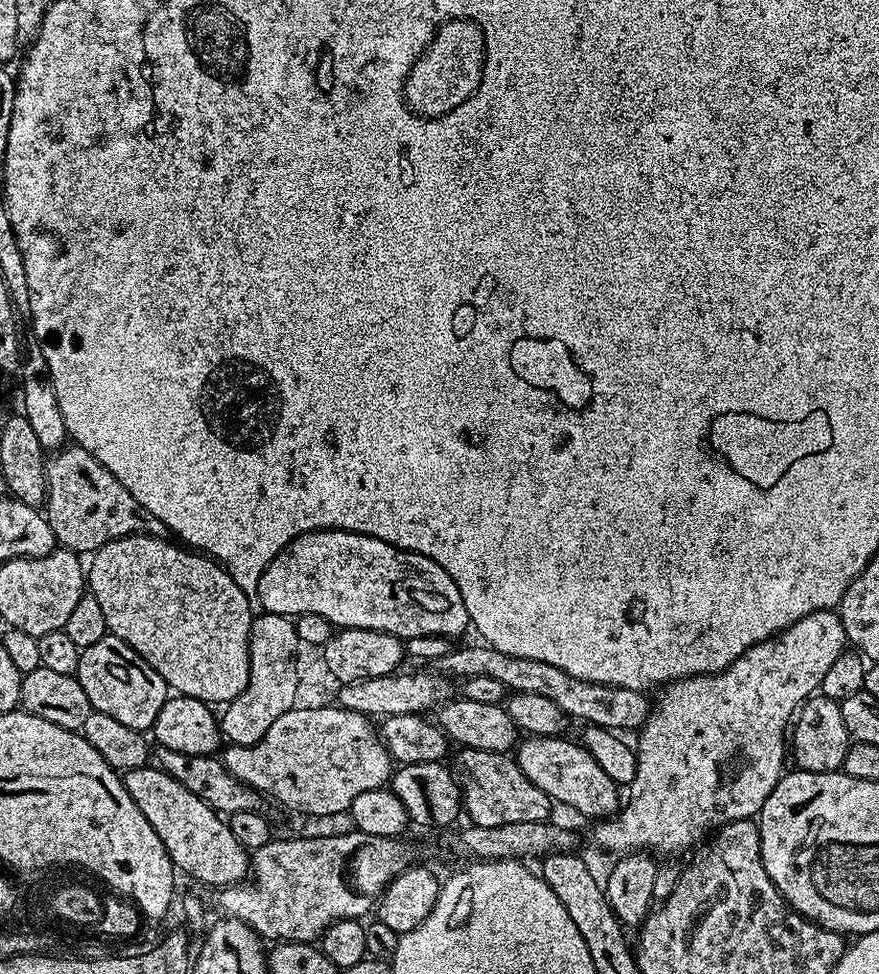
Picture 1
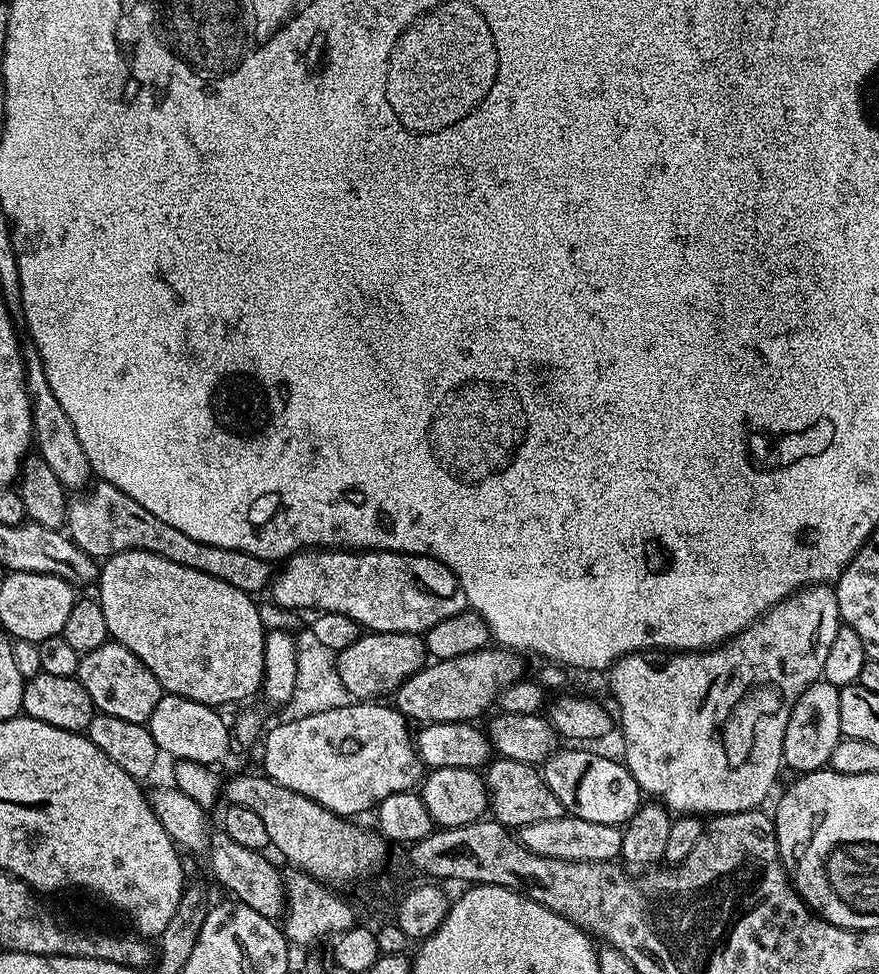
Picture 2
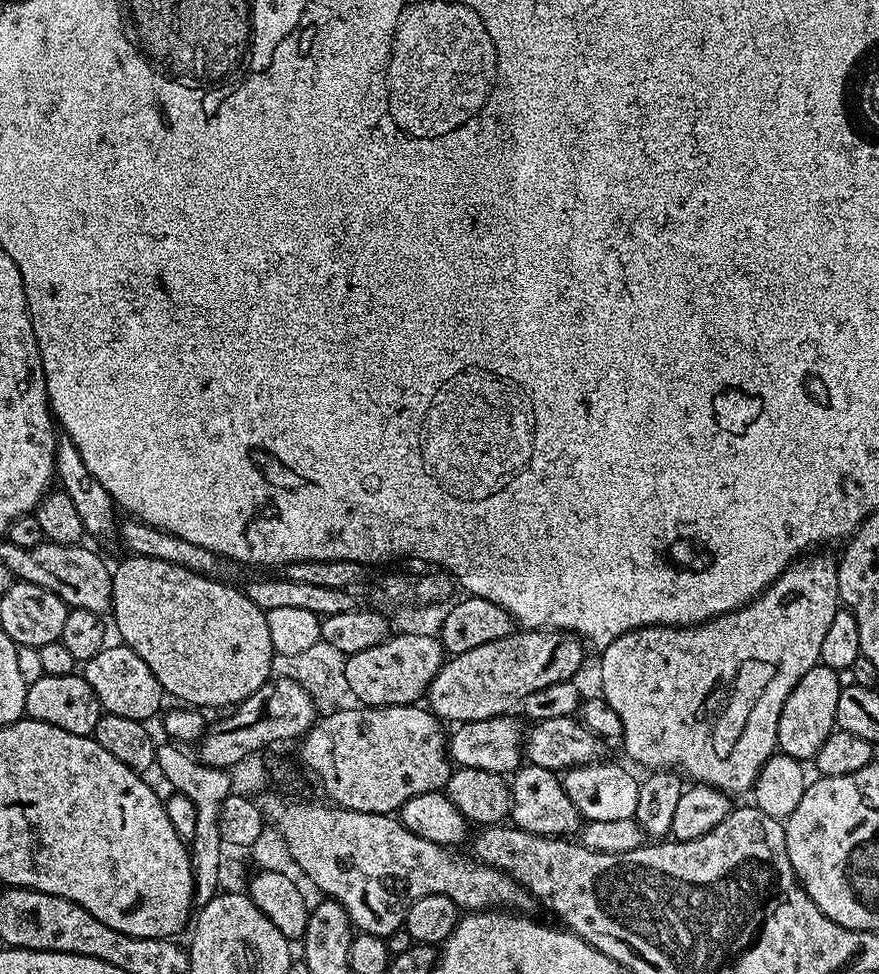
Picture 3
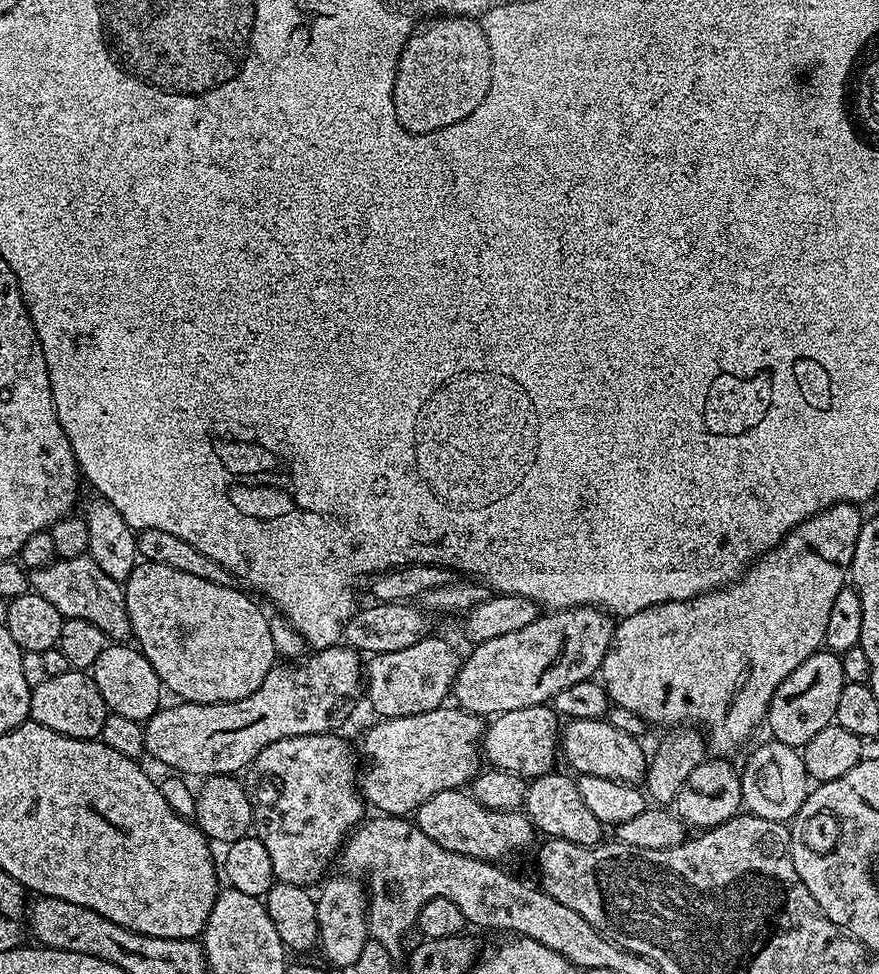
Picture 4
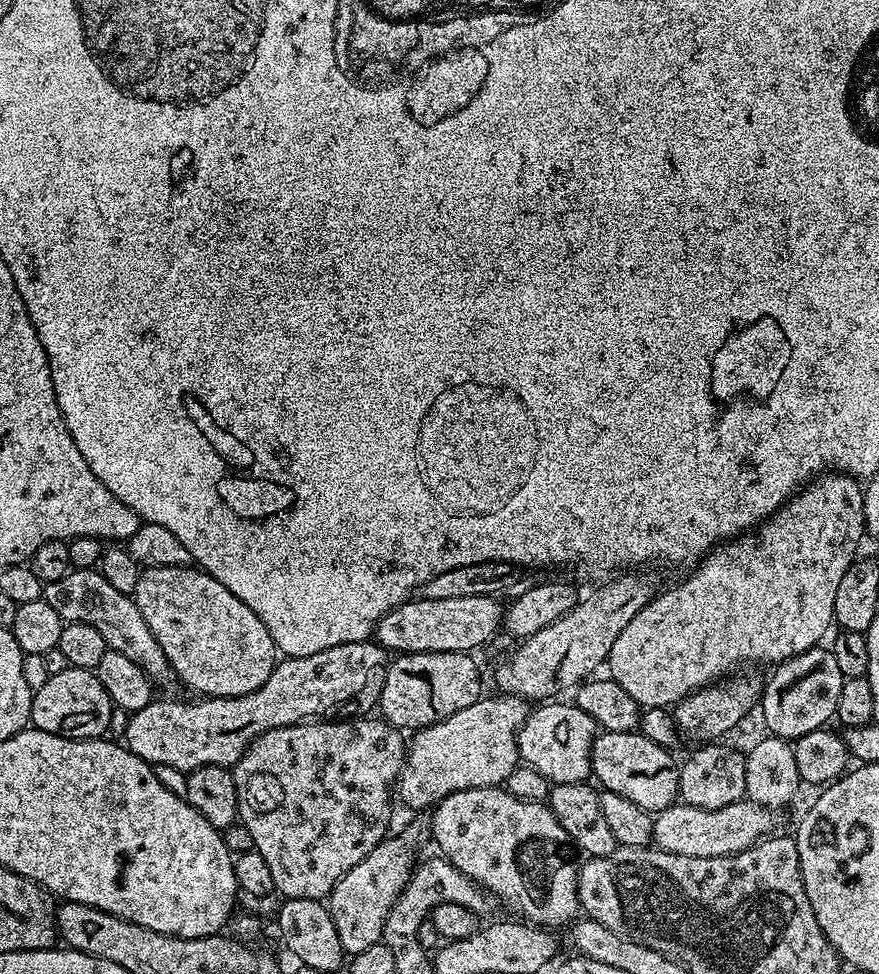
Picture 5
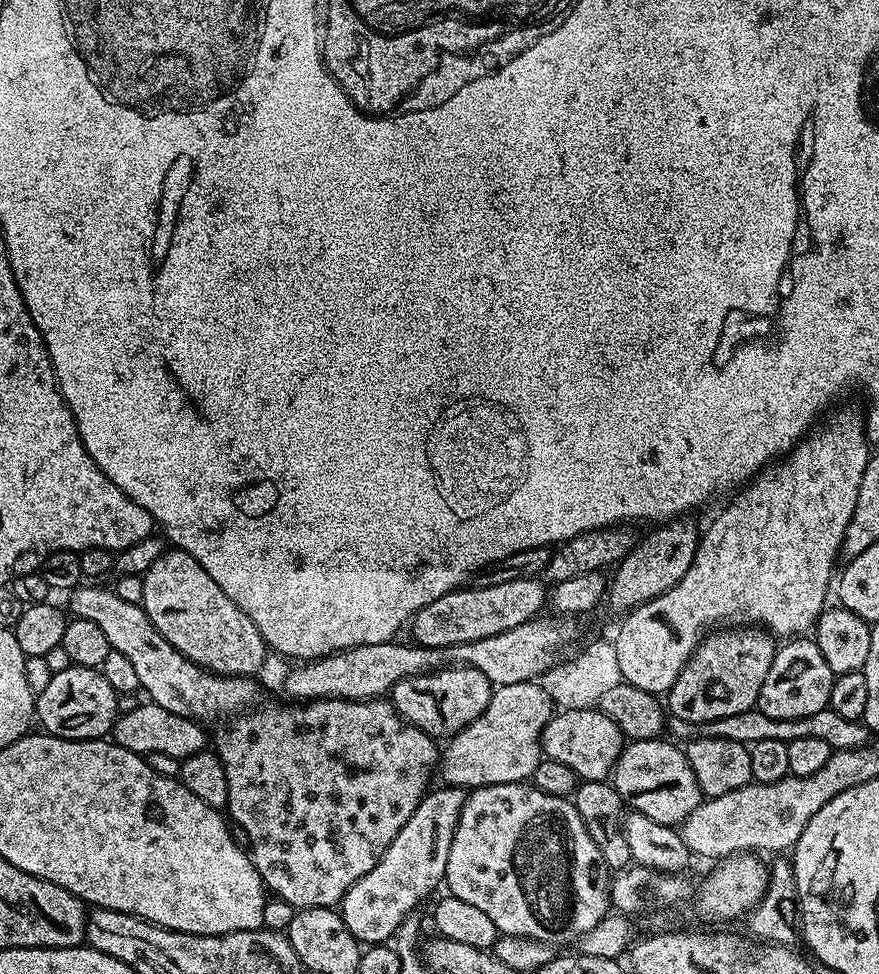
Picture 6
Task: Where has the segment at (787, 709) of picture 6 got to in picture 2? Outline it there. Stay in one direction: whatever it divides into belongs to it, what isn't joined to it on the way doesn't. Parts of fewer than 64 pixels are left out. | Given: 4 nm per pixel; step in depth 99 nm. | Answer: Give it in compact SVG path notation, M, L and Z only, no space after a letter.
M824 679L815 680L794 702L794 710L790 710L790 722L786 722L786 738L782 742L784 751L784 764L793 768L793 773L819 772L827 765L830 754L834 754L834 746L842 739L840 727L842 722L838 719L838 698L840 689Z

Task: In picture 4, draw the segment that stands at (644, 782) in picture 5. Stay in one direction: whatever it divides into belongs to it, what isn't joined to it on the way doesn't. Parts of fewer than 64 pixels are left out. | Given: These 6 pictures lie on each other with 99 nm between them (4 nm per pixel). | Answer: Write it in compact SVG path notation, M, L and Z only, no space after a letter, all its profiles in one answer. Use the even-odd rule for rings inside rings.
M608 718L599 720L568 720L563 725L559 747L562 756L568 759L573 773L580 776L597 776L622 780L626 784L636 784L645 779L650 767L649 757L640 749L641 741L635 736L620 732L618 726ZM576 771L576 772L575 772Z

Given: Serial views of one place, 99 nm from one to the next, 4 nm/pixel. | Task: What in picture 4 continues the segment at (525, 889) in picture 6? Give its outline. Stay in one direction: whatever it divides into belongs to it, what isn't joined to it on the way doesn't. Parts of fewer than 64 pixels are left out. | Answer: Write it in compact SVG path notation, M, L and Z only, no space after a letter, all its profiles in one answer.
M451 788L434 794L414 813L414 822L438 846L479 860L503 861L503 856L520 852L534 837L532 821L523 811L499 812L482 806L467 791Z

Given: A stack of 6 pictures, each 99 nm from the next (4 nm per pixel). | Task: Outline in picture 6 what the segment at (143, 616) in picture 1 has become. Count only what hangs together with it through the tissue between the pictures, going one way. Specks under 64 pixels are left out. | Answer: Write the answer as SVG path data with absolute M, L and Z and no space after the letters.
M179 550L164 551L162 558L158 558L158 562L154 562L154 566L144 572L142 579L143 610L158 634L162 634L162 638L166 638L166 642L170 642L174 650L190 658L190 662L194 662L204 671L214 672L218 676L252 678L257 675L255 672L263 666L264 652L266 653L266 645L262 634L258 634L258 626L254 626L254 622L250 622L250 618L246 618L246 614L242 614L242 610L238 610L238 606L234 606L234 602L230 602L226 594L222 594L218 582L214 582L214 578L210 578L210 574L202 570L200 563L190 558L190 554Z

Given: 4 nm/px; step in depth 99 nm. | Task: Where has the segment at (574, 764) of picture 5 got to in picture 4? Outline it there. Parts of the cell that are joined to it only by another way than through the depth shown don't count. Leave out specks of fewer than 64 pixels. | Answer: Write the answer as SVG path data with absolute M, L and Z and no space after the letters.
M535 704L534 706L526 706L522 710L510 710L495 717L487 725L482 737L482 752L489 765L504 768L507 772L513 772L525 778L535 778L553 771L555 764L552 763L555 762L556 756L558 760L558 745L561 735L562 720L556 709L548 704Z

